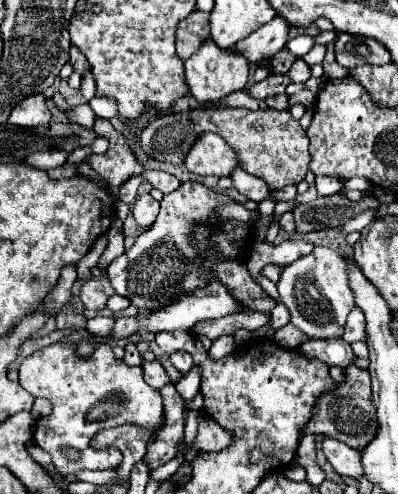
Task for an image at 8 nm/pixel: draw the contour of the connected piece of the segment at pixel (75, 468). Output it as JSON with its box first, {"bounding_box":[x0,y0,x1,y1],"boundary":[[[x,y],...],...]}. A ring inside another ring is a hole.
{"bounding_box":[18,344,164,476],"boundary":[[[52,344],[52,346],[46,346],[46,348],[42,348],[42,350],[34,352],[32,356],[24,358],[24,360],[22,360],[22,364],[20,364],[20,380],[18,380],[18,382],[22,384],[22,388],[24,388],[24,390],[28,390],[34,398],[46,398],[46,400],[50,400],[50,402],[52,402],[52,412],[50,412],[50,416],[36,420],[34,444],[36,444],[36,446],[40,446],[42,450],[46,450],[46,452],[52,456],[52,464],[54,464],[54,468],[56,468],[56,472],[60,472],[60,474],[64,474],[64,476],[72,476],[72,474],[78,474],[78,472],[82,472],[82,470],[108,470],[108,468],[118,468],[118,466],[122,464],[122,452],[120,452],[118,448],[114,448],[114,446],[94,450],[94,446],[92,446],[94,436],[96,436],[100,430],[116,428],[116,426],[122,426],[122,424],[140,424],[140,426],[144,426],[144,428],[146,428],[152,436],[156,436],[156,434],[158,434],[158,430],[162,428],[162,420],[164,420],[164,406],[162,406],[160,392],[152,390],[152,388],[144,382],[144,378],[142,378],[142,368],[132,368],[132,366],[124,364],[124,360],[118,360],[118,358],[114,356],[114,352],[112,352],[112,346],[110,346],[110,344],[98,346],[98,348],[96,348],[96,352],[94,352],[90,358],[76,358],[76,354],[74,354],[72,346],[74,346],[74,344]],[[62,446],[74,446],[74,448],[78,448],[78,450],[80,450],[80,454],[82,454],[82,458],[80,458],[76,464],[74,464],[74,462],[70,462],[70,460],[66,460],[66,456],[62,454]]]}

